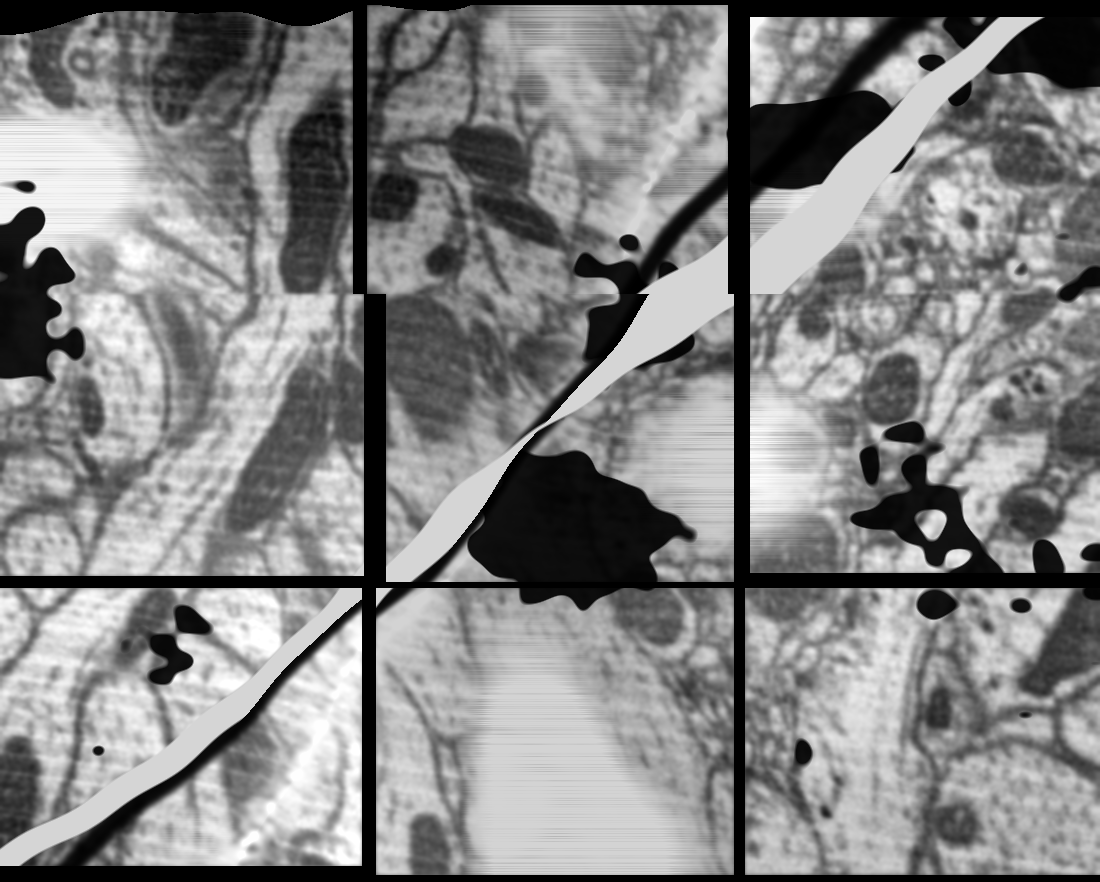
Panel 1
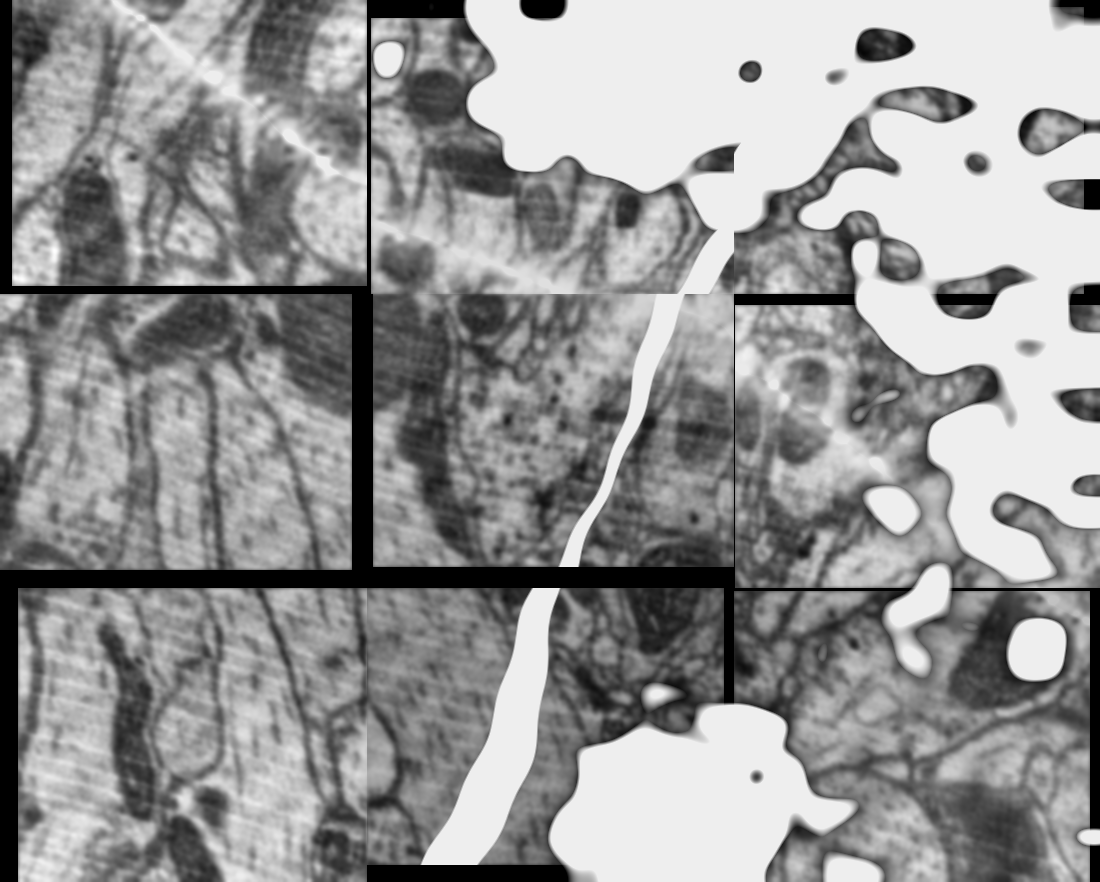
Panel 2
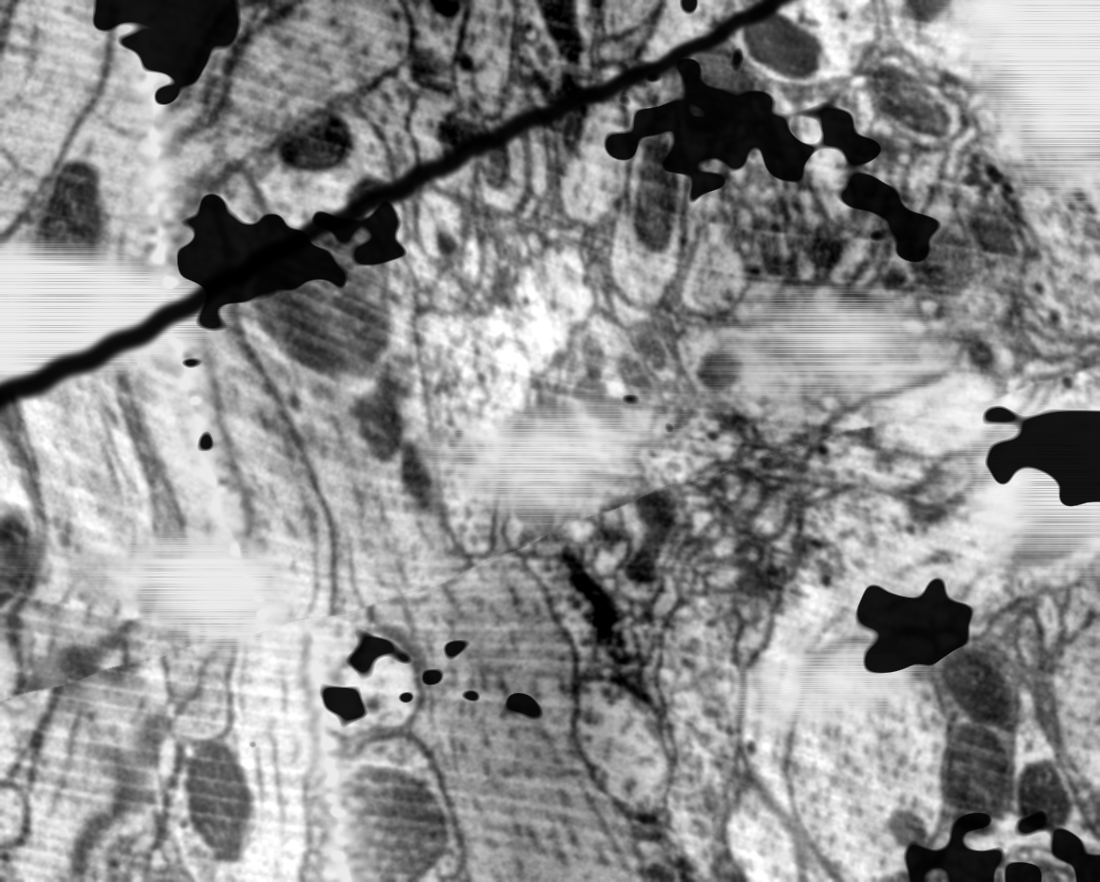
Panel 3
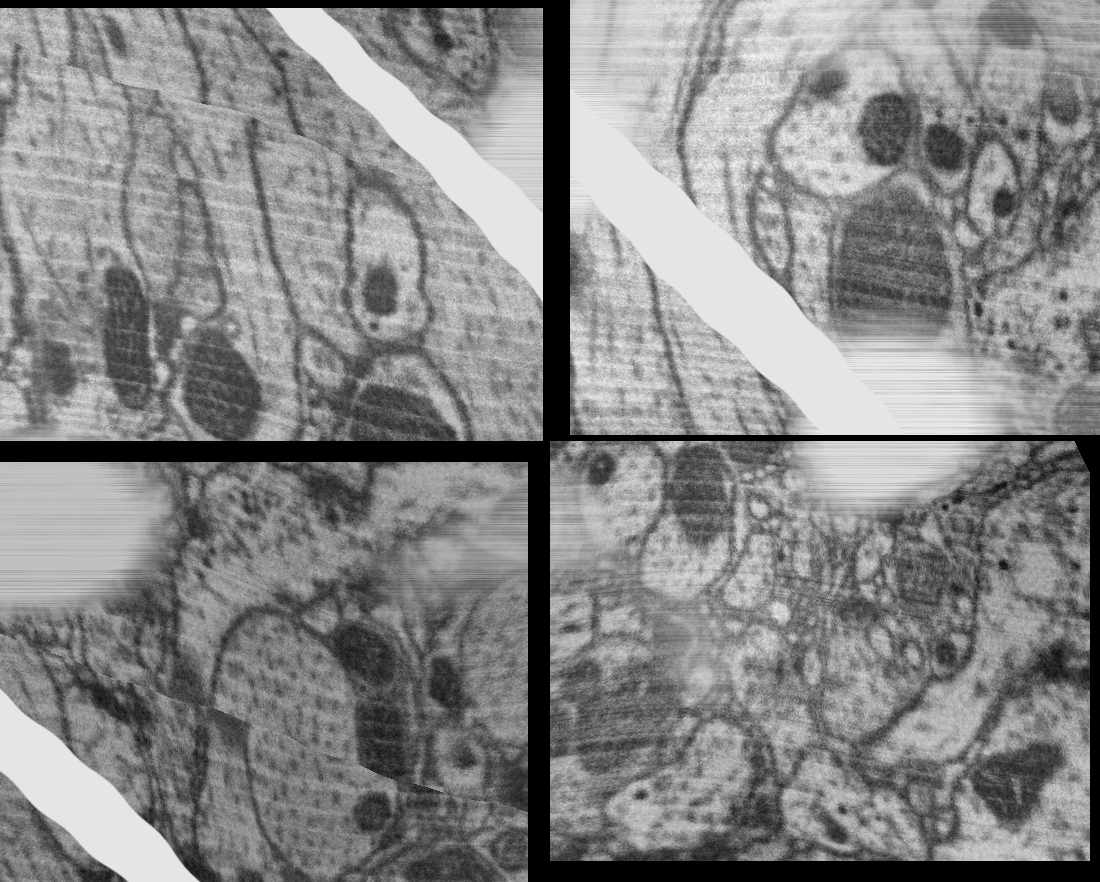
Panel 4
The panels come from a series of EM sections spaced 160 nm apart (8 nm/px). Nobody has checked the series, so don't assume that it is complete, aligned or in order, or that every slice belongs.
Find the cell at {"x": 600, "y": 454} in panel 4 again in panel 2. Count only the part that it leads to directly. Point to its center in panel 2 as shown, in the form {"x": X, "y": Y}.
{"x": 645, "y": 224}

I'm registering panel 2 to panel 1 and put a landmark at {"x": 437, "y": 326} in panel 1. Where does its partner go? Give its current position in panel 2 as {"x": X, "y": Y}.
{"x": 379, "y": 294}

